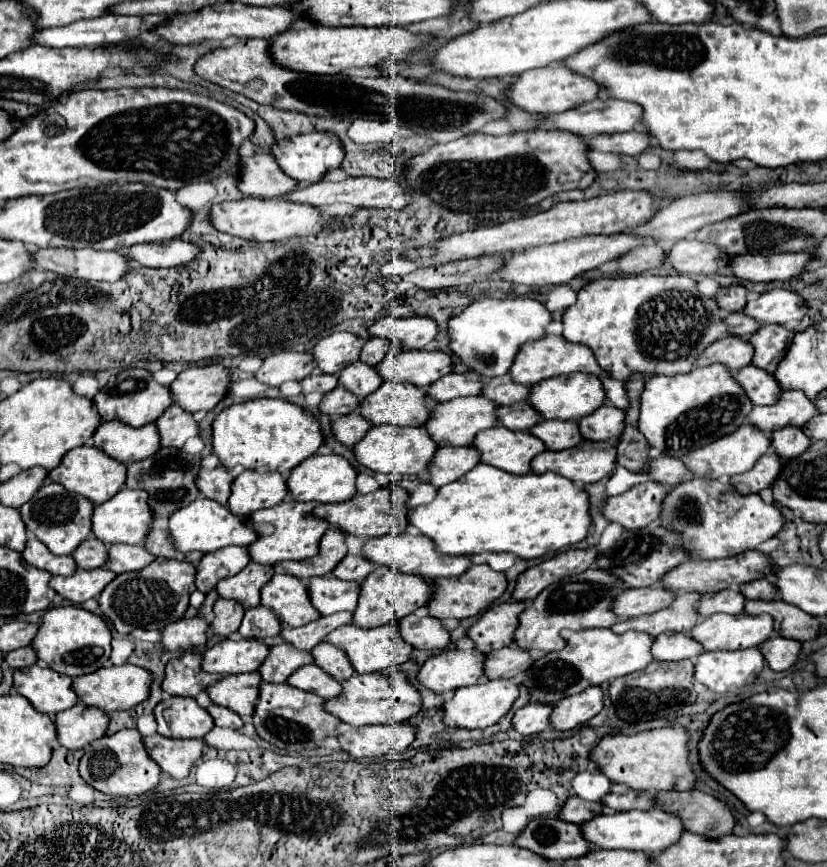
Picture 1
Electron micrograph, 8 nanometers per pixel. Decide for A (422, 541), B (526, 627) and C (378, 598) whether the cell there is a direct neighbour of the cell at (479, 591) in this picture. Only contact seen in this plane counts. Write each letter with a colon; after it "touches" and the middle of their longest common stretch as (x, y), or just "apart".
A: touches (456, 575)
B: apart
C: touches (432, 595)

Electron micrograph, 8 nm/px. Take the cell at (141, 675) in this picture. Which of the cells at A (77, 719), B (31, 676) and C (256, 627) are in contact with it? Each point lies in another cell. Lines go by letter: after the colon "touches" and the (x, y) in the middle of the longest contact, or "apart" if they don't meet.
A: touches (94, 707)
B: touches (75, 691)
C: apart

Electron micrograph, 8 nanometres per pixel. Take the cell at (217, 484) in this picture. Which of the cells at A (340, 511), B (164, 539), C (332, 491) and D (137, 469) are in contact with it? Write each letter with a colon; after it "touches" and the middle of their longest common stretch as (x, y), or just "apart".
A: apart
B: apart
C: apart
D: touches (197, 484)

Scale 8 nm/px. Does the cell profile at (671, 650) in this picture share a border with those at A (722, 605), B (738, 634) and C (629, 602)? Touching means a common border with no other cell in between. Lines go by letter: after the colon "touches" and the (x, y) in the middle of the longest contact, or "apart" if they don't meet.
A: apart
B: touches (697, 640)
C: apart

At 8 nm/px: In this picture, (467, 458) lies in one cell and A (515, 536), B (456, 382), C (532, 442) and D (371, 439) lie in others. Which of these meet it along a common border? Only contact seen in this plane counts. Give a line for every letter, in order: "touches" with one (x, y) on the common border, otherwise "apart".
A: touches (461, 476)
B: apart
C: touches (477, 451)
D: touches (431, 461)

